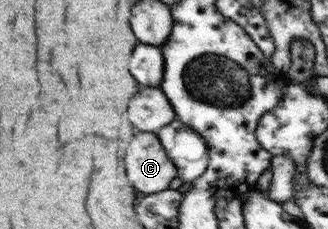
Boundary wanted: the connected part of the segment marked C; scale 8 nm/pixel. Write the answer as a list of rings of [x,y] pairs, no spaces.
[[[137,132],[137,142],[129,146],[127,154],[129,158],[125,158],[125,162],[129,162],[129,182],[133,182],[133,188],[143,194],[151,195],[168,190],[171,181],[178,176],[177,166],[164,149],[160,138],[152,132]]]

